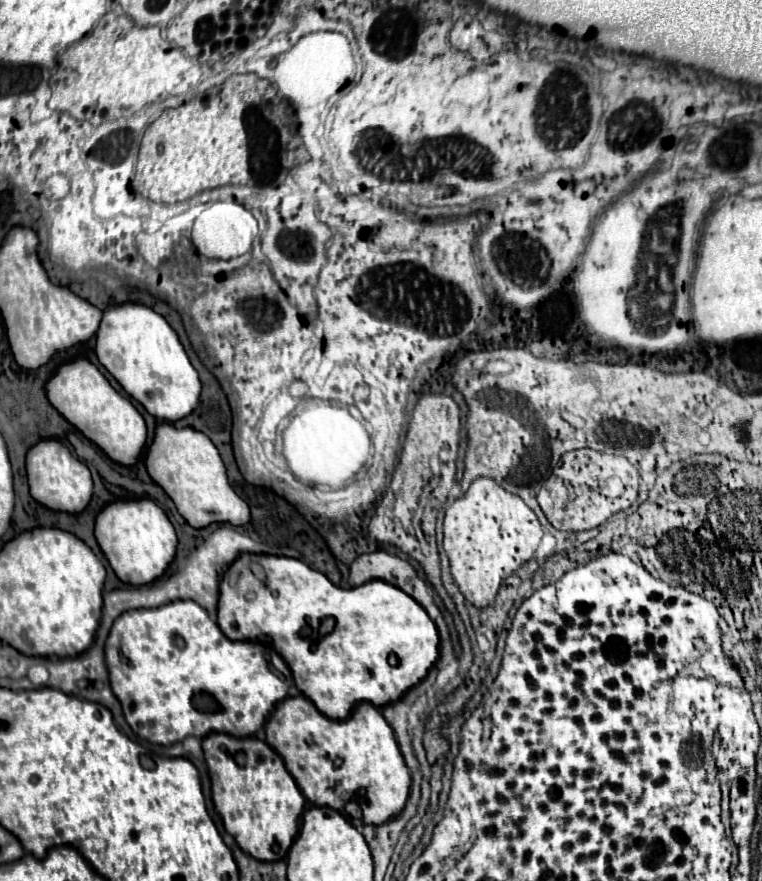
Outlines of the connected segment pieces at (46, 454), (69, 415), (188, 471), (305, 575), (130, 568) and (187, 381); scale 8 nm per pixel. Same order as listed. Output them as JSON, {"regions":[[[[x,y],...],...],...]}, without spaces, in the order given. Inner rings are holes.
{"regions":[[[[42,440],[34,448],[30,448],[26,456],[26,472],[28,472],[28,484],[30,484],[32,498],[50,510],[78,514],[92,500],[94,484],[92,484],[88,466],[80,462],[78,458],[74,458],[70,450],[58,440]]],[[[78,358],[74,362],[62,364],[46,384],[46,390],[52,406],[88,440],[92,440],[112,462],[132,466],[140,460],[148,440],[146,422],[142,414],[132,406],[132,402],[118,394],[92,362]]],[[[158,424],[154,444],[146,454],[146,468],[192,528],[206,528],[214,522],[230,522],[232,526],[250,522],[250,508],[230,486],[220,452],[206,434],[192,428],[178,430],[170,424]]],[[[242,554],[228,568],[220,584],[218,626],[230,640],[258,640],[266,636],[270,646],[290,666],[296,688],[308,696],[324,716],[332,720],[344,720],[358,702],[370,702],[378,708],[384,708],[386,704],[400,700],[410,688],[428,676],[430,668],[438,662],[440,656],[440,636],[434,620],[430,620],[426,610],[400,588],[394,588],[382,580],[372,580],[358,588],[344,590],[334,586],[322,572],[286,556]],[[250,564],[264,568],[266,582],[254,576]],[[326,618],[334,618],[336,624],[334,630],[322,636],[318,642],[318,626]],[[392,652],[400,662],[396,668],[388,664],[388,656]]],[[[152,500],[112,502],[96,516],[96,540],[116,576],[130,586],[144,586],[160,578],[176,556],[178,536],[160,506]]],[[[120,304],[104,310],[96,334],[96,356],[118,384],[138,400],[148,414],[164,422],[176,422],[194,412],[202,396],[202,380],[192,366],[176,330],[142,304]]]]}

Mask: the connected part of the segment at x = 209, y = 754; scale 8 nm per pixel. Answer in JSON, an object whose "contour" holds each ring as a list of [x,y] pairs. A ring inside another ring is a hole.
{"contour":[[[210,734],[202,740],[202,748],[212,780],[214,806],[224,820],[226,832],[256,860],[286,860],[288,848],[300,832],[308,802],[282,758],[260,738],[238,740],[226,734]]]}

